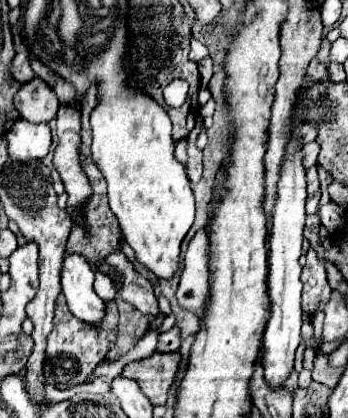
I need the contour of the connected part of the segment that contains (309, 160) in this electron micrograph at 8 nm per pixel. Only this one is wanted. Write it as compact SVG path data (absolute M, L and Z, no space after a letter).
M316 141L302 145L302 149L300 149L300 151L302 151L302 163L304 163L304 169L310 169L310 167L314 167L314 165L316 165L318 149L320 149L320 145L318 145Z

